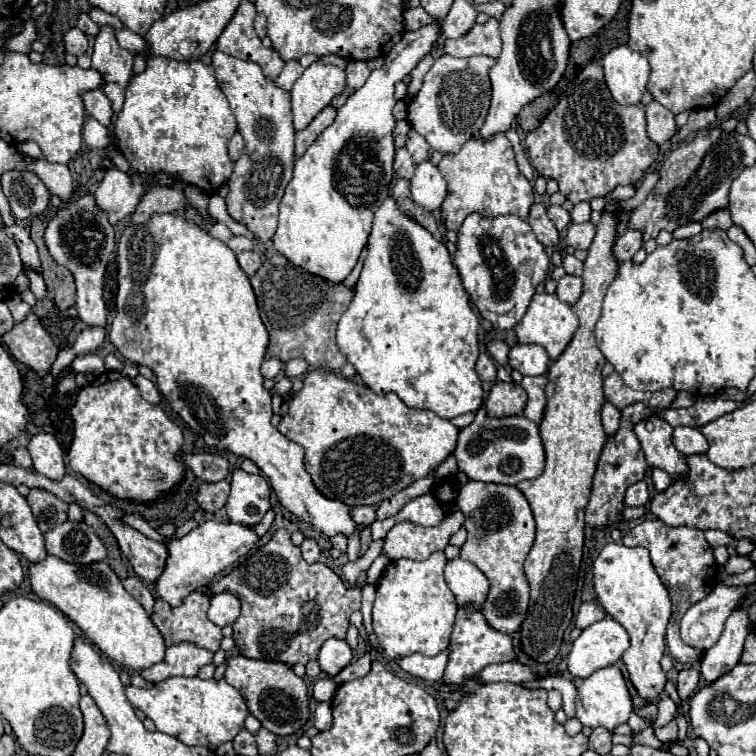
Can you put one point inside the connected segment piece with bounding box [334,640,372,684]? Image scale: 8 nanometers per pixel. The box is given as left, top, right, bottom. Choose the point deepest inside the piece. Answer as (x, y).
(361, 667)

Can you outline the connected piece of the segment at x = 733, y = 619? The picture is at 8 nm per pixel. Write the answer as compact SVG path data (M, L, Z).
M734 610L726 620L720 640L702 656L700 674L704 676L706 684L712 684L712 680L718 680L724 676L724 672L730 672L740 662L742 644L750 630L752 622L748 620L746 610Z

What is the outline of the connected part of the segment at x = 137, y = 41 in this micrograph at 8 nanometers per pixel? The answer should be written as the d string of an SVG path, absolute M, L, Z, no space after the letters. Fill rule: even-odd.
M126 28L116 30L116 40L118 40L120 48L126 50L132 50L132 46L146 46L146 42L144 42L144 38L140 34L134 34L134 32L126 30Z

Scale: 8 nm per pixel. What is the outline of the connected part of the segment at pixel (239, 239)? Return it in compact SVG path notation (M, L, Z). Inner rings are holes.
M234 236L234 238L230 238L228 242L228 248L232 250L232 252L244 252L244 250L252 250L252 240L248 240L248 238L244 238L244 236Z

